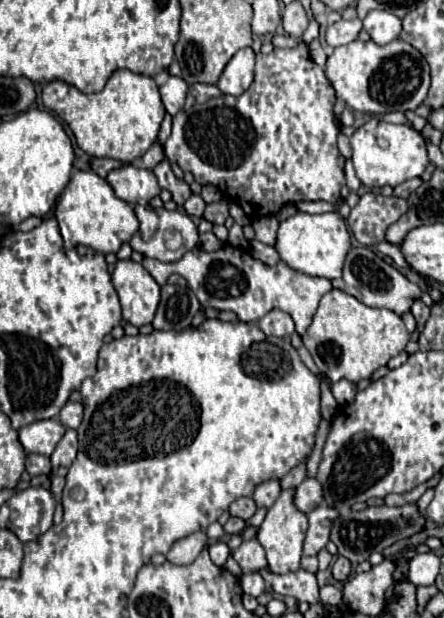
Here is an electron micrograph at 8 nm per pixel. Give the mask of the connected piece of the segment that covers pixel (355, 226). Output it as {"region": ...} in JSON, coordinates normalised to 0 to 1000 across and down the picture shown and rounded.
{"region":[[[820,312],[779,358],[802,390],[820,400],[833,400],[865,387],[869,371],[892,361],[914,345],[914,338],[914,322]]]}

